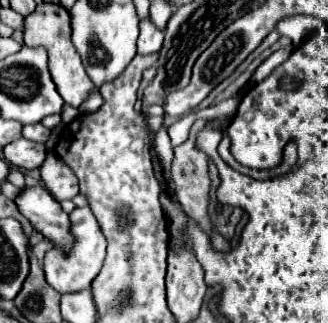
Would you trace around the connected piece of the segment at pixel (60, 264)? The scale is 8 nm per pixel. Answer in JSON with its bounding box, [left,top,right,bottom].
[44,207,106,293]

